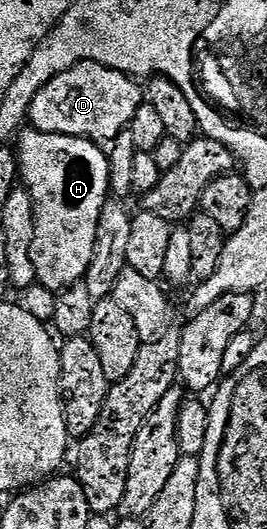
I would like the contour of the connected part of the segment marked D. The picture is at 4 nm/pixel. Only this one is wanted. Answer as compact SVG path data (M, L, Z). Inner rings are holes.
M80 61L67 71L53 76L31 99L27 114L28 124L44 133L82 137L98 143L112 143L114 139L122 136L128 130L131 119L135 119L135 111L139 111L139 107L143 103L143 89L142 86L140 89L137 85L140 84L127 73L120 73L94 61Z

